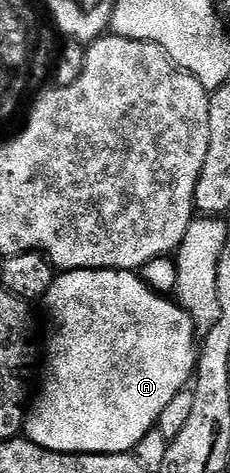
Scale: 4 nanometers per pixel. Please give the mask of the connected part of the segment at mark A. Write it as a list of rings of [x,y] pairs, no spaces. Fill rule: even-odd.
[[[68,271],[55,278],[52,289],[48,289],[44,300],[46,319],[50,322],[50,344],[44,347],[44,367],[46,376],[41,376],[40,386],[29,404],[24,424],[25,438],[49,451],[59,451],[69,455],[125,455],[133,452],[134,446],[149,431],[158,426],[158,419],[172,399],[191,386],[198,369],[200,339],[196,334],[194,318],[173,298],[153,291],[141,274],[133,271]]]

